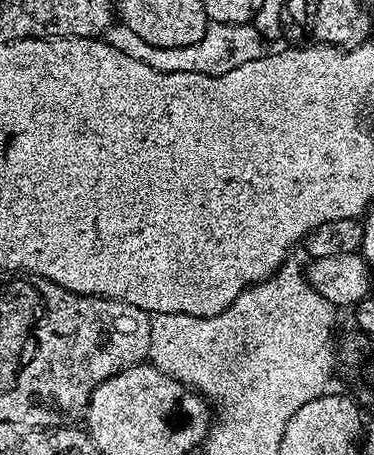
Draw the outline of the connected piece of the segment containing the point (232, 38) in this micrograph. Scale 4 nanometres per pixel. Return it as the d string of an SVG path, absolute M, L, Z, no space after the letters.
M116 22L104 32L102 37L108 45L121 50L130 58L153 66L162 73L204 73L221 76L243 63L252 62L266 54L266 41L253 23L246 24L213 24L209 23L206 34L200 42L186 47L150 46L125 24Z

